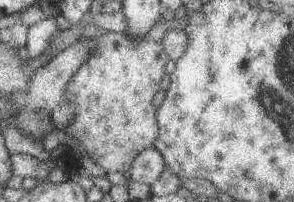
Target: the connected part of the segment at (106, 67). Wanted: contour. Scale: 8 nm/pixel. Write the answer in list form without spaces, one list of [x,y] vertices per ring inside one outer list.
[[[104,30],[103,35],[97,35],[93,40],[94,45],[90,49],[90,55],[64,87],[63,103],[74,105],[74,119],[62,131],[72,137],[75,144],[82,146],[92,161],[107,173],[128,173],[135,157],[144,149],[153,147],[158,137],[159,125],[152,99],[161,90],[160,81],[164,77],[164,66],[169,58],[162,43],[156,42],[149,36],[132,39],[124,32]]]

